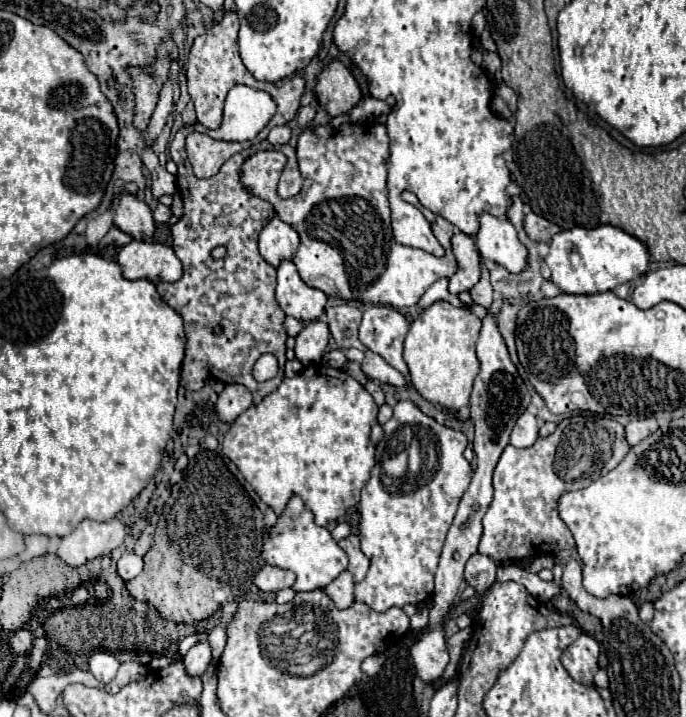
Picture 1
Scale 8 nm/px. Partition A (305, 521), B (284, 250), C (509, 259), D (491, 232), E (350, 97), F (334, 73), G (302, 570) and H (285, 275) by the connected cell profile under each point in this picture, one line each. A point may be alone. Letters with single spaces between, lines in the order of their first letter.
A G
B
C D
E F
H

